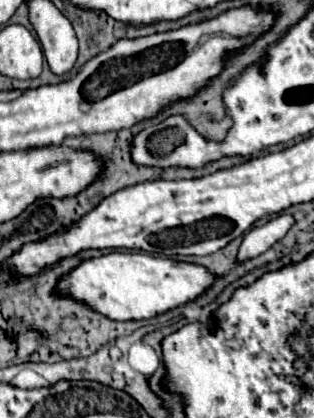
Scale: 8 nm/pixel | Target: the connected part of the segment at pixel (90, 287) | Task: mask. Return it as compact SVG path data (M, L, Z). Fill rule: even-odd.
M111 252L107 256L83 260L61 284L57 284L57 288L59 292L69 292L77 300L85 300L93 310L111 320L147 320L197 300L215 280L217 276L199 264L137 252Z

